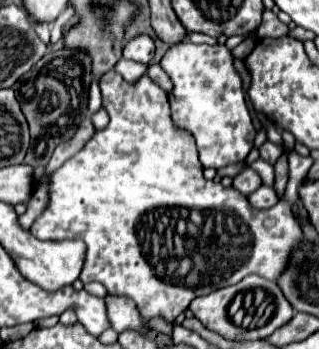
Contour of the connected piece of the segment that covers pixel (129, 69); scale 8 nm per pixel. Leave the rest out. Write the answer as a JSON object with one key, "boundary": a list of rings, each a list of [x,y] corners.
{"boundary":[[[121,59],[117,65],[115,65],[115,71],[119,71],[127,81],[137,81],[143,73],[145,73],[145,65],[141,63],[135,63],[135,61],[127,61],[127,59]]]}

